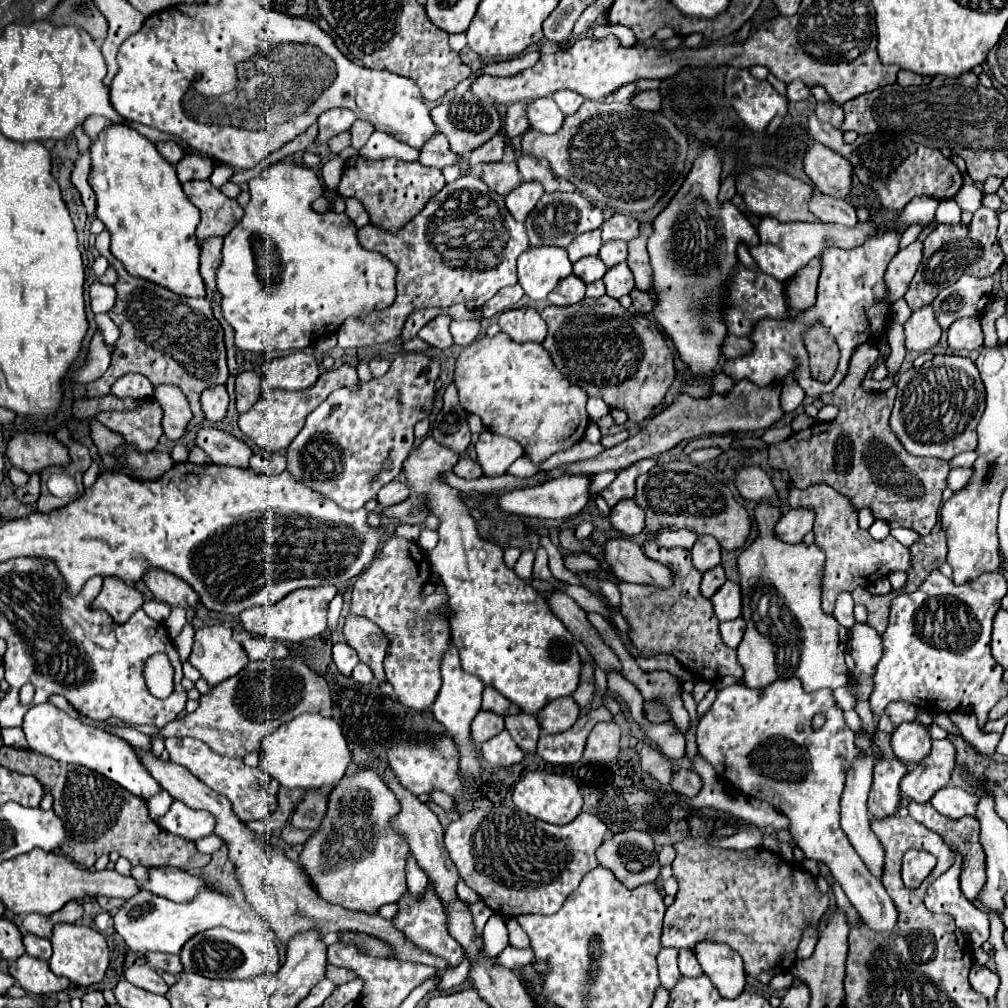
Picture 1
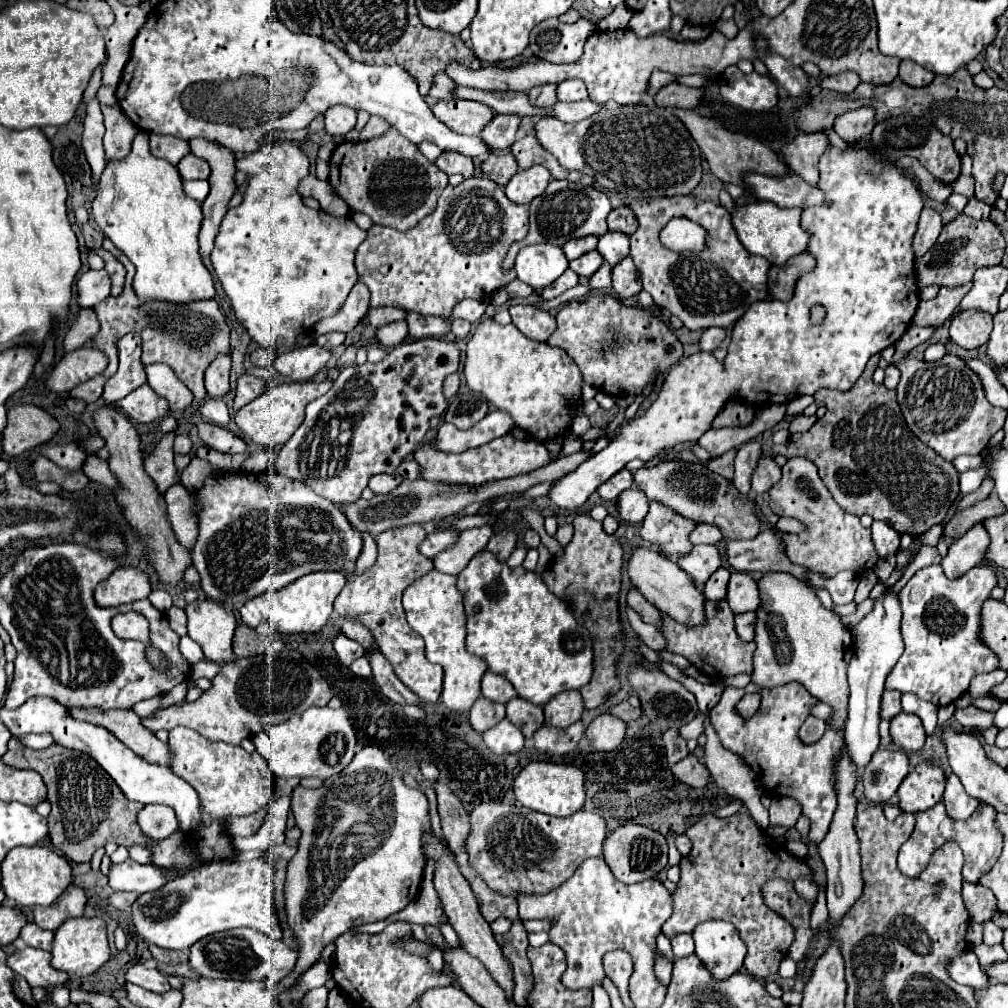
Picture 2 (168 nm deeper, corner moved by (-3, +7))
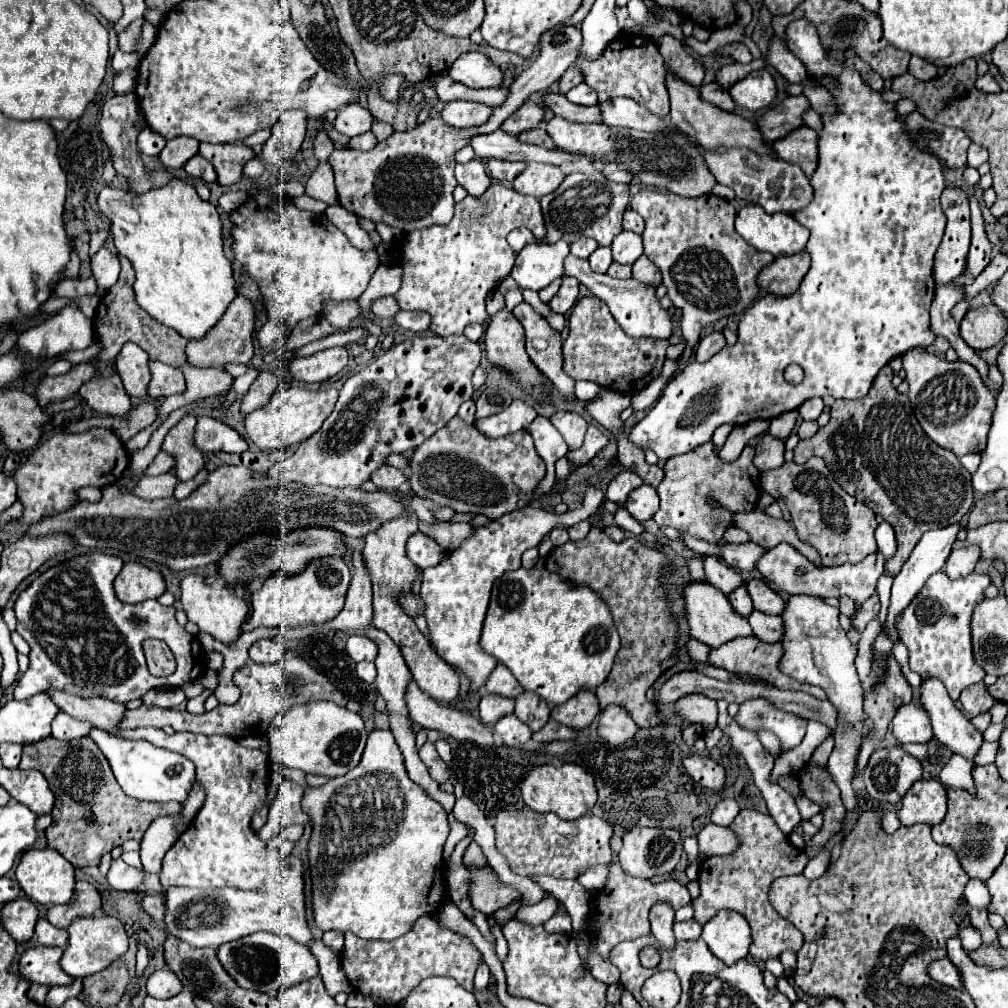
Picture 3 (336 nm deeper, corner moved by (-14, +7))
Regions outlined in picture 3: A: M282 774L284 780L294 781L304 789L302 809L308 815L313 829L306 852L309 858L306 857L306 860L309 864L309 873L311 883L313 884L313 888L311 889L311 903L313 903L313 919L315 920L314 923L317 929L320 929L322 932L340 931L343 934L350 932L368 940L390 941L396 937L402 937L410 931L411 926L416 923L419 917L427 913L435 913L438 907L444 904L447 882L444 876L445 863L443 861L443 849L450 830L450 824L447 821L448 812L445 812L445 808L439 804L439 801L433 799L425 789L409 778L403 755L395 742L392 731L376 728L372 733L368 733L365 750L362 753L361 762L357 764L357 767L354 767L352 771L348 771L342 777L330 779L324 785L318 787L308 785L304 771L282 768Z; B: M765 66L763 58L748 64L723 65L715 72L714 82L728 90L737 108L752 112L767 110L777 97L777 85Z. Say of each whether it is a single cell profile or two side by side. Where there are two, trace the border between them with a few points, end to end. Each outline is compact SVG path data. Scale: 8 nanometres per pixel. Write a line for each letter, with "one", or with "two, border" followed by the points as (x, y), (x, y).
A: one
B: two, border (763, 68), (751, 70), (737, 80), (728, 90)

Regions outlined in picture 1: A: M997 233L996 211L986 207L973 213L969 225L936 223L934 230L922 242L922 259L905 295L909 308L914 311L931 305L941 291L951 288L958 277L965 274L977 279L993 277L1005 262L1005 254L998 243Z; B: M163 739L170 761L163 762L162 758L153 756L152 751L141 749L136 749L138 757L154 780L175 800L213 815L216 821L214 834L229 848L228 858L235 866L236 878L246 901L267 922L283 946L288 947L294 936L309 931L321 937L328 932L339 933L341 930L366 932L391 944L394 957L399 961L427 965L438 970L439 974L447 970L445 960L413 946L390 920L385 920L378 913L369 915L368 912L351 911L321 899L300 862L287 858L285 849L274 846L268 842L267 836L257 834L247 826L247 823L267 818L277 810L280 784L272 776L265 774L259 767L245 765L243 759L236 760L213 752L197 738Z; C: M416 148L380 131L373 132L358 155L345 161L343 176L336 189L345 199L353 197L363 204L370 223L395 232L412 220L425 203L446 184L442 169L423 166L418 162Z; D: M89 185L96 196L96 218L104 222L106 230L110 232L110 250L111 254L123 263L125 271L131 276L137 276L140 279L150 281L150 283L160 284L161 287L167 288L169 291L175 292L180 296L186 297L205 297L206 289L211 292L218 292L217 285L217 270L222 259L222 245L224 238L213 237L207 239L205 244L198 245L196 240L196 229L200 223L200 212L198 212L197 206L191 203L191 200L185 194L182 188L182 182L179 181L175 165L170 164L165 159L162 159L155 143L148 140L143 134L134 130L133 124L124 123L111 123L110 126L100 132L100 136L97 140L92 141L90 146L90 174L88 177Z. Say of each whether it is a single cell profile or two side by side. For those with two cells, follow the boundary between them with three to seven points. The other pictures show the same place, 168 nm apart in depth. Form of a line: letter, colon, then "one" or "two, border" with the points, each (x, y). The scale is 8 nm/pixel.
A: one
B: two, border (170, 761), (186, 767), (201, 782), (221, 793), (232, 805), (233, 812), (246, 823)
C: two, border (358, 155), (360, 154), (369, 159), (396, 156), (401, 159), (417, 161)
D: two, border (201, 246), (199, 248), (198, 271), (206, 288)

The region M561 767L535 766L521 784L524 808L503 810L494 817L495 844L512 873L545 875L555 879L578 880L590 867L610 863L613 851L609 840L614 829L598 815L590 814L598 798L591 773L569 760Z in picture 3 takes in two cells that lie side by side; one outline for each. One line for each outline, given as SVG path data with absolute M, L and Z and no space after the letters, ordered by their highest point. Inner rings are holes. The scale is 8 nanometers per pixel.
M569 760L561 767L546 765L544 762L535 766L521 784L521 795L526 808L531 808L538 813L556 813L558 817L566 820L578 819L583 815L590 814L598 798L595 780L591 773Z
M524 807L499 812L493 824L498 853L517 875L578 880L590 867L610 863L614 854L609 844L614 829L607 820L595 814L566 820L556 813L538 813Z

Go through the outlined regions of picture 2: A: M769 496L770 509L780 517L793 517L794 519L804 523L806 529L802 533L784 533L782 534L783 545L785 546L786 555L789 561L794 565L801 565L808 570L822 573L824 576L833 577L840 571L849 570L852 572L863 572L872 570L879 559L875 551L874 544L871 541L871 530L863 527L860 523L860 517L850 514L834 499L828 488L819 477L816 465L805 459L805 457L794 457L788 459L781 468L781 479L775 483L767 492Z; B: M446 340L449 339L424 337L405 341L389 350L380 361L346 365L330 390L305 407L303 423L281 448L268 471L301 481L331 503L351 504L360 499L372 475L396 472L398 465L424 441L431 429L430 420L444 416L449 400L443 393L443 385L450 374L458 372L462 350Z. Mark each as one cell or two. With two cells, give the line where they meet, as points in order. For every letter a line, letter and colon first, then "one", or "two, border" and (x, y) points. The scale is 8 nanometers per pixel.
A: one
B: one

